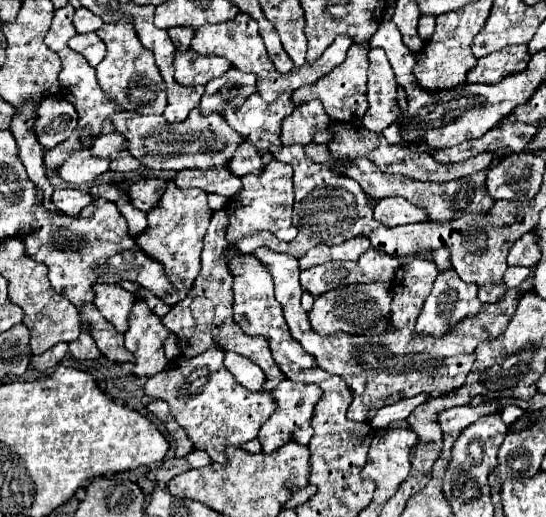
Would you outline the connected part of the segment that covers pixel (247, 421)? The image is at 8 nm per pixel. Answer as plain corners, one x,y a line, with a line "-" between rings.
213,347
193,359
175,357
161,375
153,375
145,383
145,393
163,399
175,421
187,431
193,447
205,451
215,463
227,461
223,455
225,447
239,447
257,437
261,425
275,411
273,395
267,391
253,393
241,387
223,365
223,355
225,351

